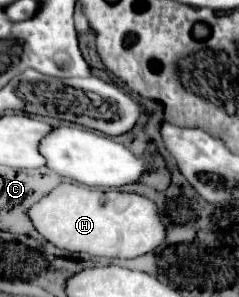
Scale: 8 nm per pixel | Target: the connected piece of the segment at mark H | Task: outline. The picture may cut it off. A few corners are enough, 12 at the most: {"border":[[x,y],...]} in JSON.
{"border":[[59,189],[29,207],[55,247],[133,259],[165,229],[135,193]]}

